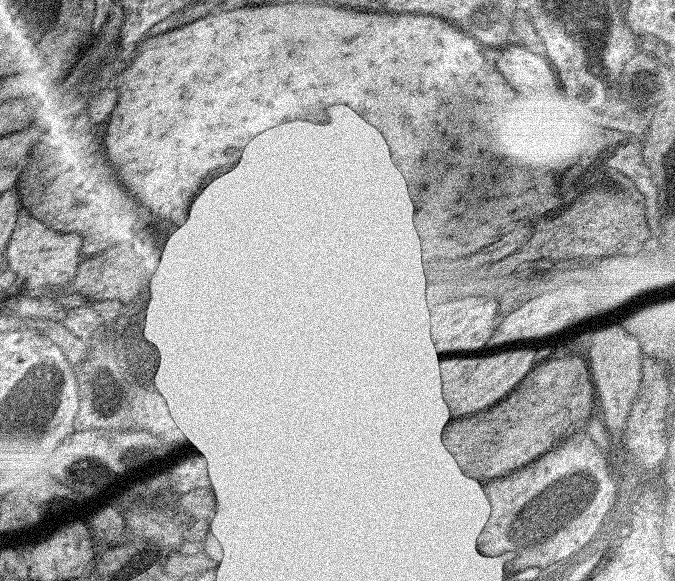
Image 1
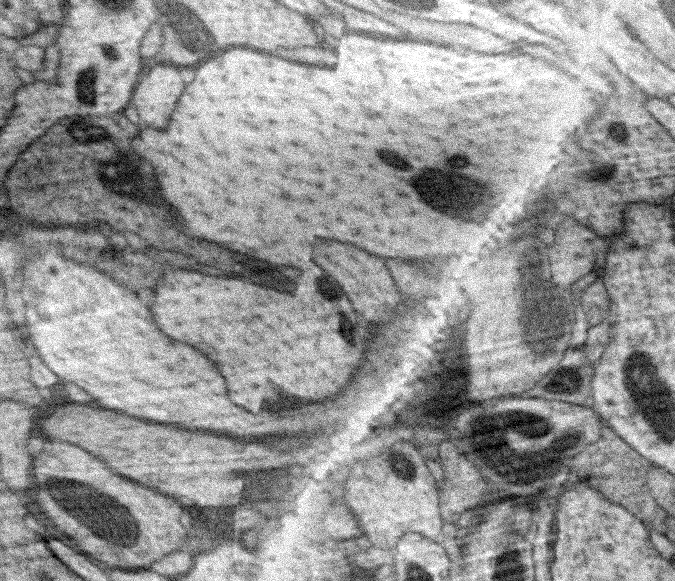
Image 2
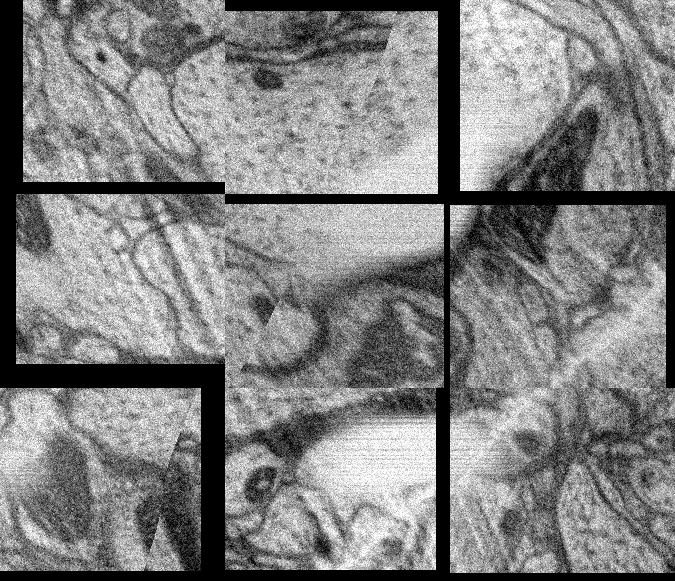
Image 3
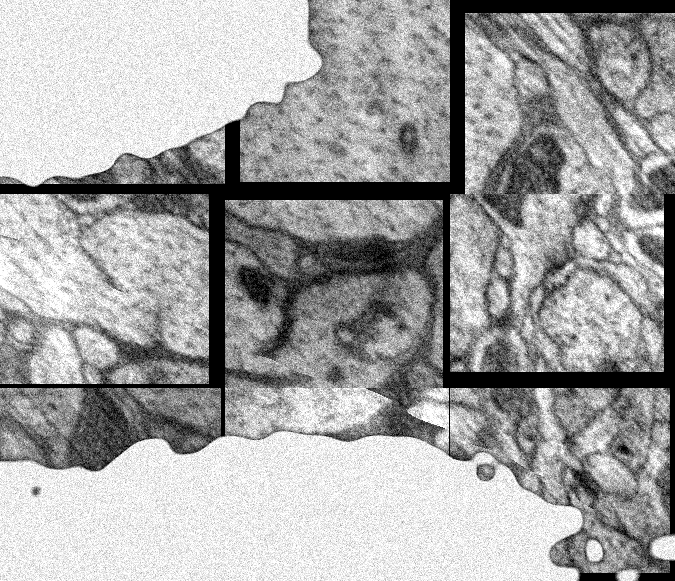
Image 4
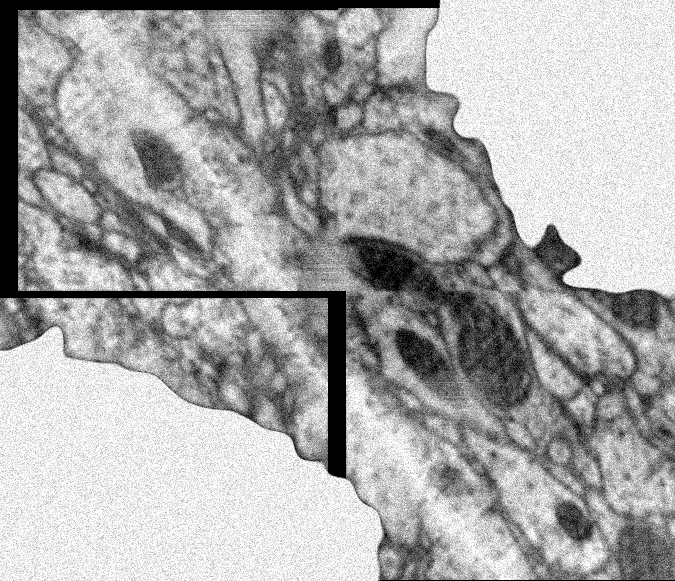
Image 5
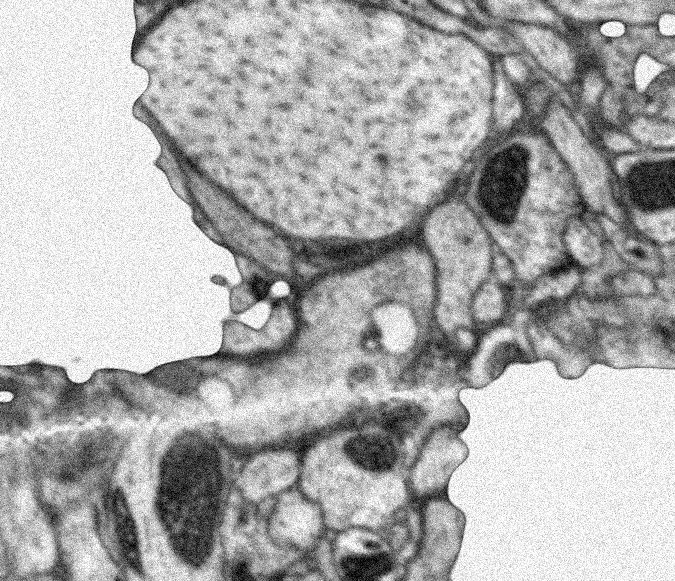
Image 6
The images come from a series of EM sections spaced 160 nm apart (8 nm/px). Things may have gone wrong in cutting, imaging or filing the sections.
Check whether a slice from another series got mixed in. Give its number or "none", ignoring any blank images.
5

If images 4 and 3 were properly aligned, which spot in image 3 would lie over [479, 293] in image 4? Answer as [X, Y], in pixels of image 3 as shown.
[512, 330]

